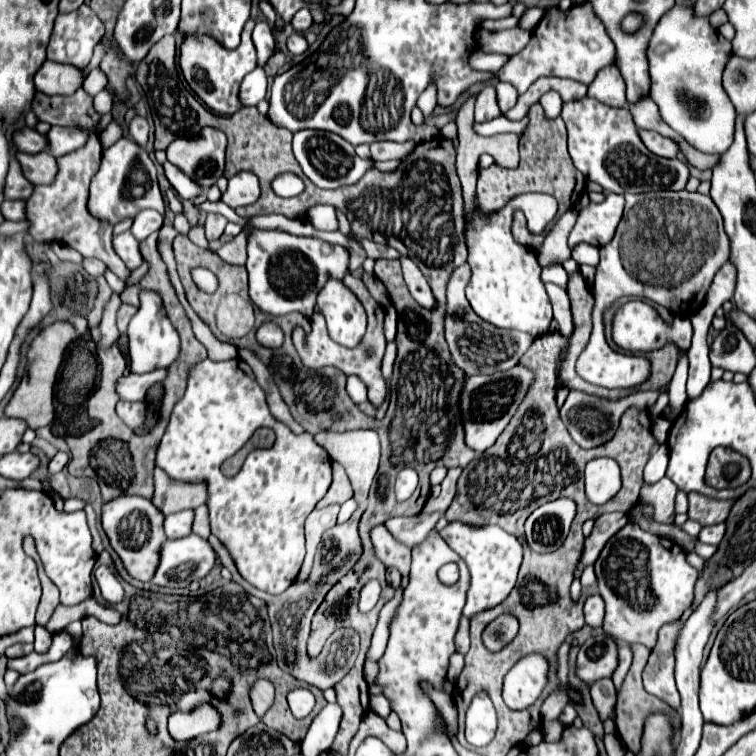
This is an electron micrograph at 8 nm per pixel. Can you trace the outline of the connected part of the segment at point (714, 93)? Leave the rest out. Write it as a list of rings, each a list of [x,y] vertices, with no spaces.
[[[674,6],[660,20],[660,26],[656,26],[656,34],[652,34],[652,42],[648,48],[650,78],[652,78],[650,98],[656,100],[660,114],[662,114],[662,120],[672,130],[682,134],[700,152],[724,154],[734,140],[736,110],[734,110],[730,98],[724,94],[724,88],[720,82],[724,62],[728,62],[730,54],[732,54],[732,44],[718,30],[714,30],[710,26],[708,18],[696,18],[692,14],[692,6]]]

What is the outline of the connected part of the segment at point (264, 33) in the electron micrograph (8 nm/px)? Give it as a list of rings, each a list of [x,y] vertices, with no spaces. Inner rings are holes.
[[[258,22],[252,32],[254,46],[258,50],[258,66],[266,66],[270,56],[274,54],[274,36],[268,22]]]

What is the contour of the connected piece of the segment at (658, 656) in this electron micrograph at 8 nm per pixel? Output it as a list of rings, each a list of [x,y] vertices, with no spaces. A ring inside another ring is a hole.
[[[672,622],[668,626],[660,628],[658,642],[652,648],[650,658],[642,672],[644,688],[650,694],[664,700],[666,704],[670,704],[672,708],[680,706],[680,696],[676,690],[676,682],[672,678],[672,670],[674,670],[672,650],[674,650],[674,642],[676,642],[676,634],[678,634],[680,626],[682,626],[680,622]]]

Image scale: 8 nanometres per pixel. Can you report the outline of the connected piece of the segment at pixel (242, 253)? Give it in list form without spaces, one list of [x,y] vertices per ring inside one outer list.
[[[240,232],[236,238],[232,238],[230,242],[222,244],[222,248],[218,250],[220,258],[228,264],[246,264],[246,242],[244,242],[244,232]]]

